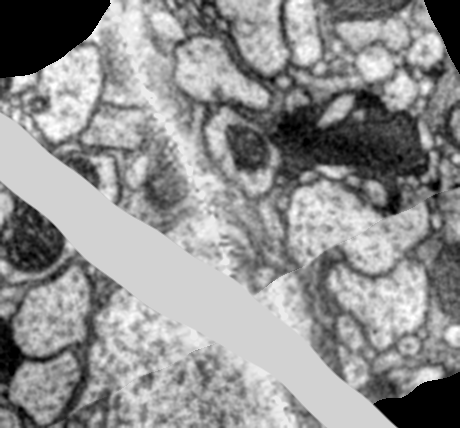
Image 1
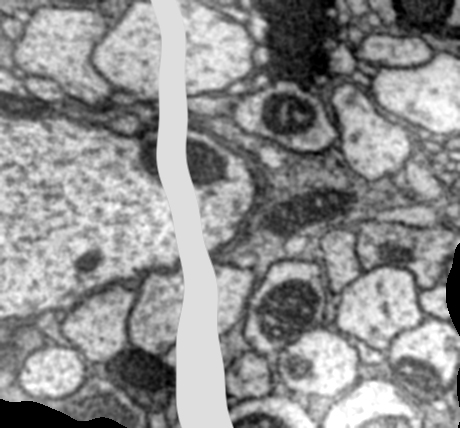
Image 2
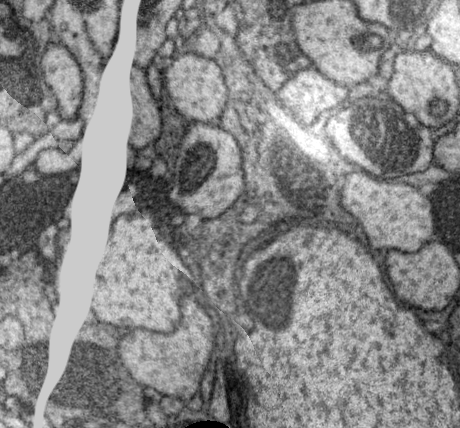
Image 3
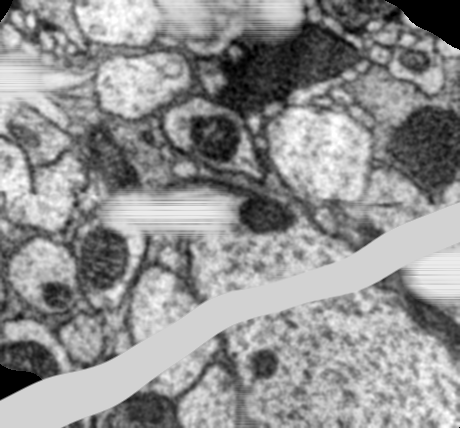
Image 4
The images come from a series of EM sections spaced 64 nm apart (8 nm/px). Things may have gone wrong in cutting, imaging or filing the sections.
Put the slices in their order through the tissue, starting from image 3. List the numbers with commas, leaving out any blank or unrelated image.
3, 1, 2, 4

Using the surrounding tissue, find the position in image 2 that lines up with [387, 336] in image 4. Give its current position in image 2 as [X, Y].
[34, 149]

